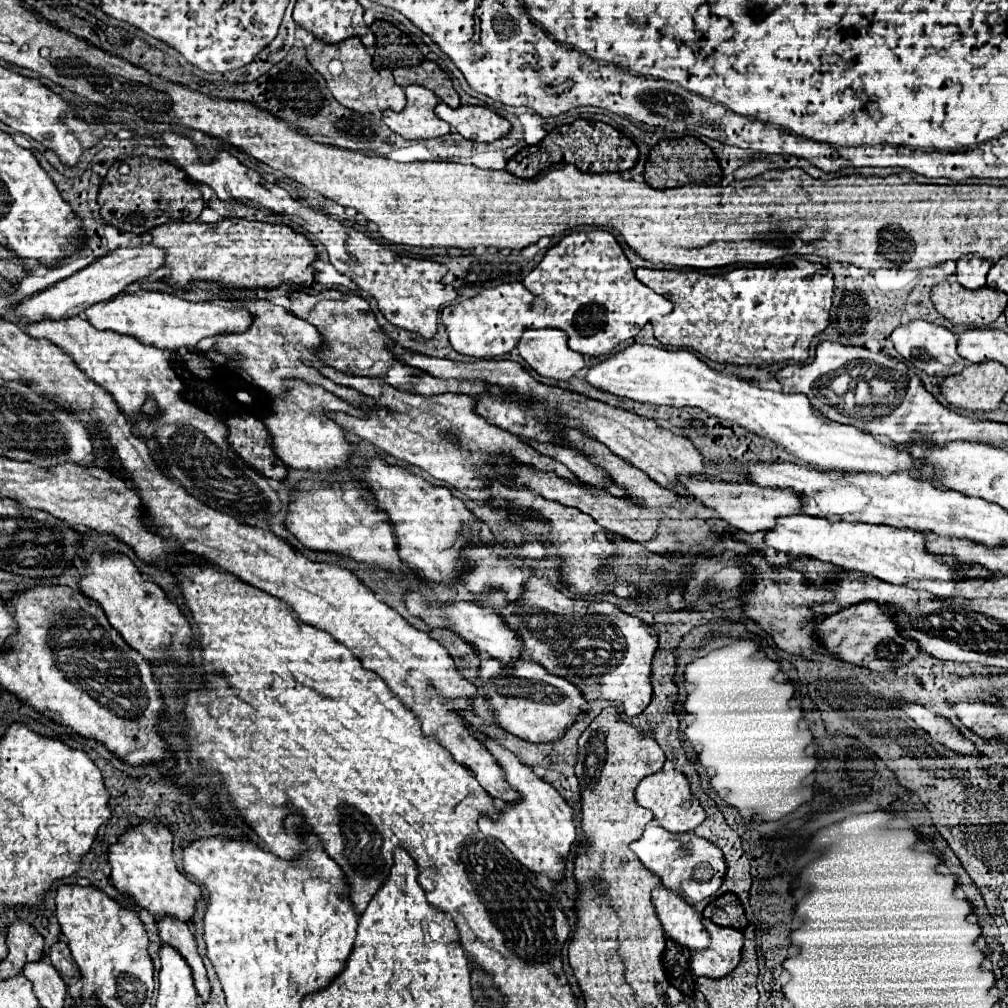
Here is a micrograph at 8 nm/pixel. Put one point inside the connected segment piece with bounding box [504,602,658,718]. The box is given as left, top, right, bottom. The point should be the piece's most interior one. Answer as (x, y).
(608, 655)

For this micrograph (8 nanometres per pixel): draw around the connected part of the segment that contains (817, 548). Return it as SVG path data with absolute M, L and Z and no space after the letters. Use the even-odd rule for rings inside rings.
M806 514L780 516L776 526L764 536L766 546L788 558L816 558L830 562L840 570L856 570L880 578L888 584L902 584L914 590L928 590L938 596L950 596L956 586L956 574L944 556L924 550L924 534L908 528L892 528L860 522L830 522L826 518L808 518Z

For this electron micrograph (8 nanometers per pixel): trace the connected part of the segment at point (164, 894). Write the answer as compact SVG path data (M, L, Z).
M142 822L140 826L130 828L128 834L110 846L108 856L112 866L112 884L138 908L152 912L156 920L162 916L172 916L182 922L192 920L196 902L202 898L202 890L178 870L172 856L172 834L166 826Z

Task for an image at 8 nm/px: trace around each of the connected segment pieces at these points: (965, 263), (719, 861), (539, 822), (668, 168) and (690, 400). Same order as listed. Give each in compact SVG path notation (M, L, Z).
M964 256L958 260L956 278L964 288L970 288L970 290L982 288L986 284L986 274L990 266L992 264L980 256Z
M654 822L646 826L644 836L632 844L632 850L636 852L640 862L648 866L648 870L660 876L666 888L682 894L688 904L696 904L712 896L720 888L726 874L724 854L716 844L696 834L672 834Z
M476 732L478 738L486 744L486 748L496 756L500 766L506 772L506 780L512 784L514 790L522 794L522 800L516 804L508 804L500 812L500 820L490 820L482 816L478 820L480 832L492 838L498 838L518 862L530 868L536 874L544 874L550 882L560 884L564 880L566 858L570 854L572 844L576 842L576 826L574 826L574 810L566 804L566 800L542 778L538 778L530 766L520 764L516 754L502 748L498 742L488 740L484 734Z
M682 136L682 138L666 138L660 140L646 160L644 178L650 186L658 190L676 188L684 184L720 184L722 170L718 164L716 154L696 136Z
M632 344L588 368L584 378L598 390L630 398L634 402L698 406L722 420L736 422L742 428L780 444L786 452L798 456L804 464L812 464L818 470L832 468L842 472L878 472L886 476L906 470L920 480L928 480L932 474L930 466L912 464L912 458L906 452L886 444L882 438L864 434L854 426L828 420L820 412L812 410L804 394L760 390L750 386L748 380L712 370L690 350L666 350L648 344Z

